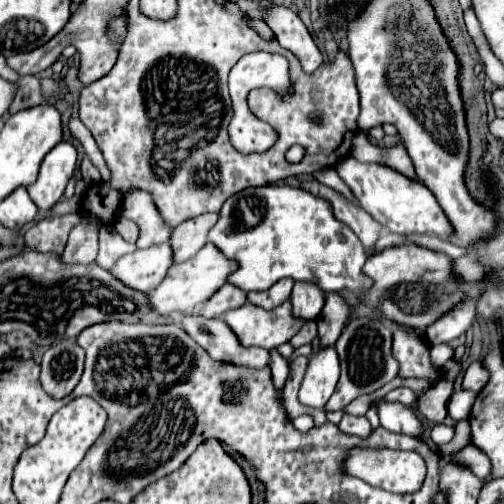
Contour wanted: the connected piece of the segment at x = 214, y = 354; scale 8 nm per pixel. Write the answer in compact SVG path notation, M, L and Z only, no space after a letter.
M199 314L183 318L183 330L215 360L239 366L269 366L269 352L257 346L241 346L237 336L221 318L201 318Z

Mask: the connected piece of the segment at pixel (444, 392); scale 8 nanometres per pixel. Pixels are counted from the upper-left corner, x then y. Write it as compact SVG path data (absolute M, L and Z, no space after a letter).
M441 378L435 386L431 386L419 400L417 410L433 424L441 424L447 416L447 402L453 394L453 382Z

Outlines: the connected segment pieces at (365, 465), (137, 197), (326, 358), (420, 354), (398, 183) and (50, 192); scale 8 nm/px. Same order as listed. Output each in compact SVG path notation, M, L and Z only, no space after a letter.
M351 448L341 464L341 472L349 476L357 476L371 486L383 488L387 492L397 494L415 494L425 478L425 462L417 452L403 452L391 448Z
M131 190L129 196L123 198L123 216L137 222L141 234L137 240L137 248L149 248L161 242L169 242L171 226L165 226L161 214L153 202L153 196L145 190Z
M333 346L319 348L309 358L309 366L299 390L299 402L311 408L323 408L339 380L339 358Z
M401 330L393 332L393 356L401 364L401 378L417 376L431 378L433 382L439 380L439 370L435 370L429 360L429 344L415 338L413 334L403 334Z
M347 156L337 164L337 174L353 190L361 208L371 214L381 226L397 234L437 234L449 236L453 232L435 196L419 180L411 180L385 164L363 164L355 156Z
M59 142L41 164L41 172L33 186L27 186L29 196L39 206L41 212L47 212L59 198L77 168L77 148L71 142Z

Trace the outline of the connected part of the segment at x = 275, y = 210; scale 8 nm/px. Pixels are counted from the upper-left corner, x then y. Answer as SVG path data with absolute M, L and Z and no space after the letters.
M261 186L233 194L223 204L221 218L209 232L209 242L239 262L229 282L245 292L267 290L273 282L289 276L315 282L325 292L349 290L363 304L365 292L373 286L363 274L367 256L359 238L333 216L331 202L301 188Z

